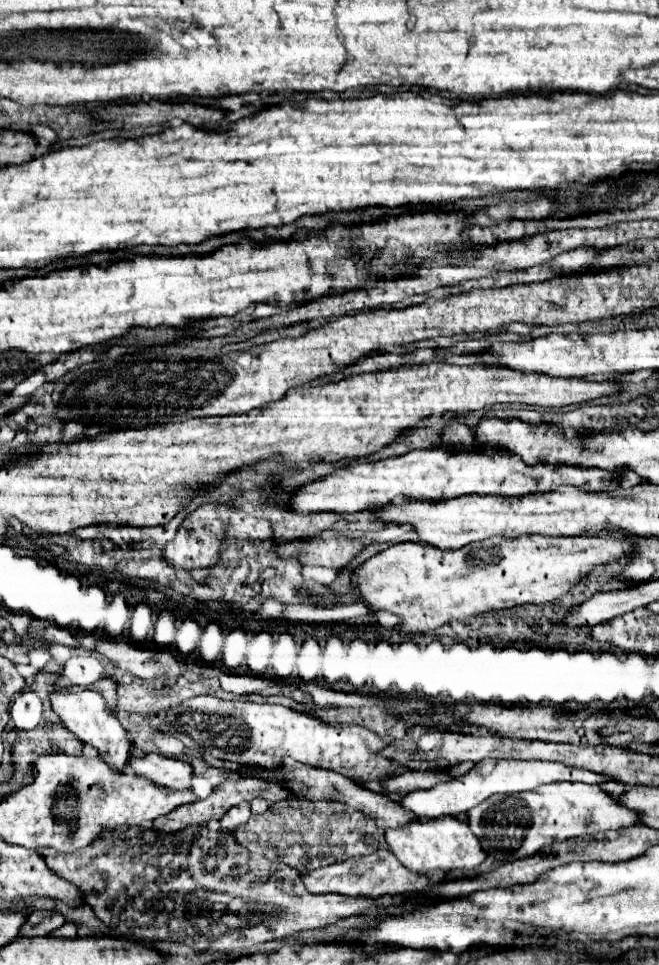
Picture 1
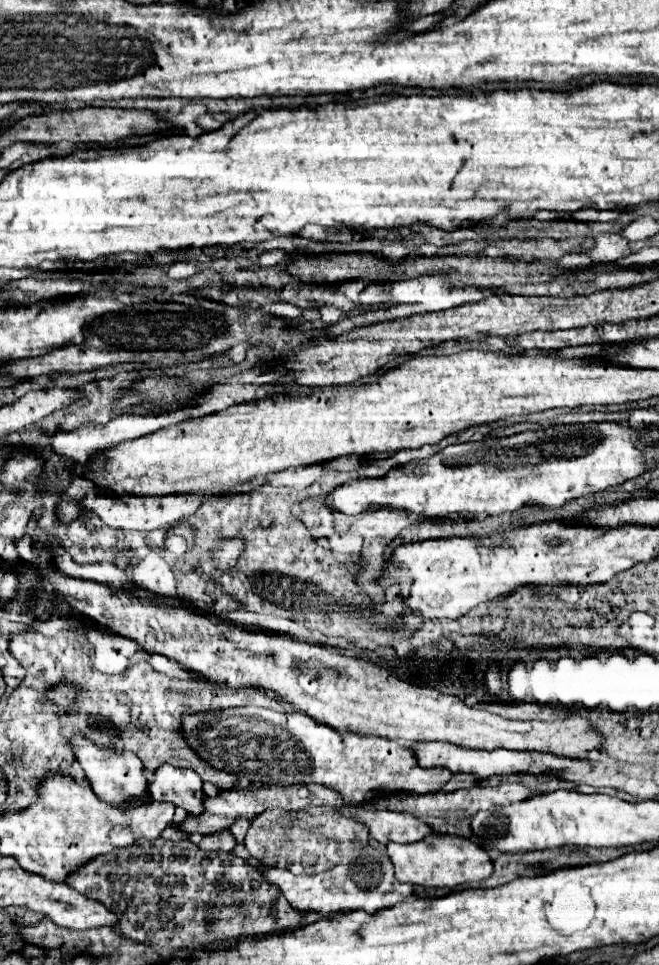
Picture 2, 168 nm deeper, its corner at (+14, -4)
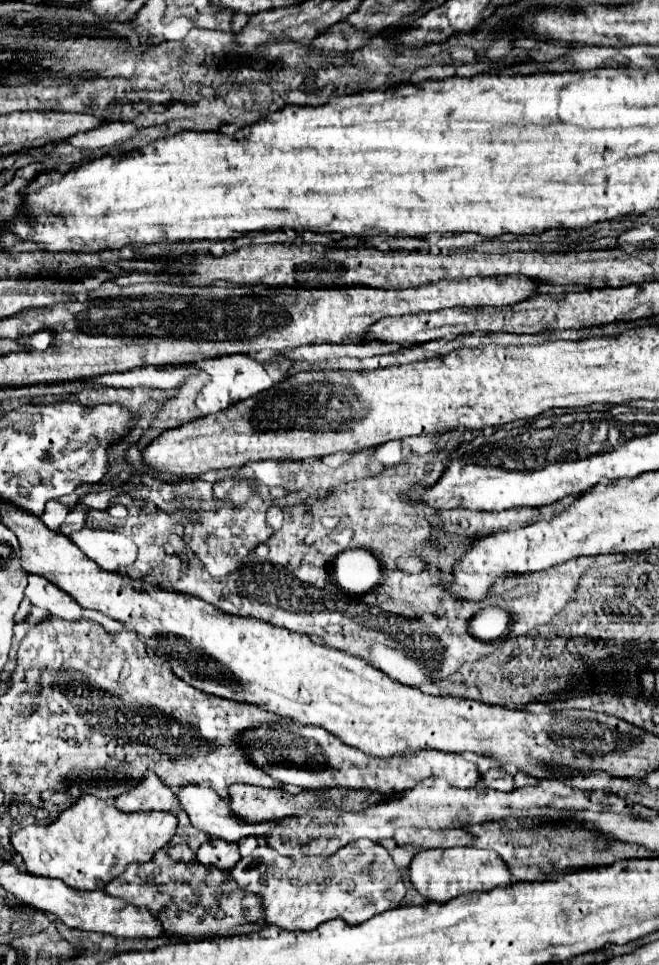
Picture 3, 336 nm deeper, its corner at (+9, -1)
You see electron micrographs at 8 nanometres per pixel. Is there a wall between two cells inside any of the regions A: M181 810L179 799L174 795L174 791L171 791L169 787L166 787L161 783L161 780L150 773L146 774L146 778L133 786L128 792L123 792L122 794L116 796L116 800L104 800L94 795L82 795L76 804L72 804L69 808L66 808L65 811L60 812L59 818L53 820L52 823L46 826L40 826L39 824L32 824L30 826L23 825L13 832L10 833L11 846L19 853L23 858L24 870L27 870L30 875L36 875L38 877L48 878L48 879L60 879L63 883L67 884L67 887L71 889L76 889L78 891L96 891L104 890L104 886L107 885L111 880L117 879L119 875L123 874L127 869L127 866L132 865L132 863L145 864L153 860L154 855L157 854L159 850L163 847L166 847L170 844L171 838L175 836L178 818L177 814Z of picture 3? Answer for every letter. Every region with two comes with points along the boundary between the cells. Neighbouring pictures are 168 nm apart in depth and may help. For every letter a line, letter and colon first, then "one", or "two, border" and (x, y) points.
A: two, border (113, 801), (120, 810), (125, 812), (162, 810), (176, 814)

